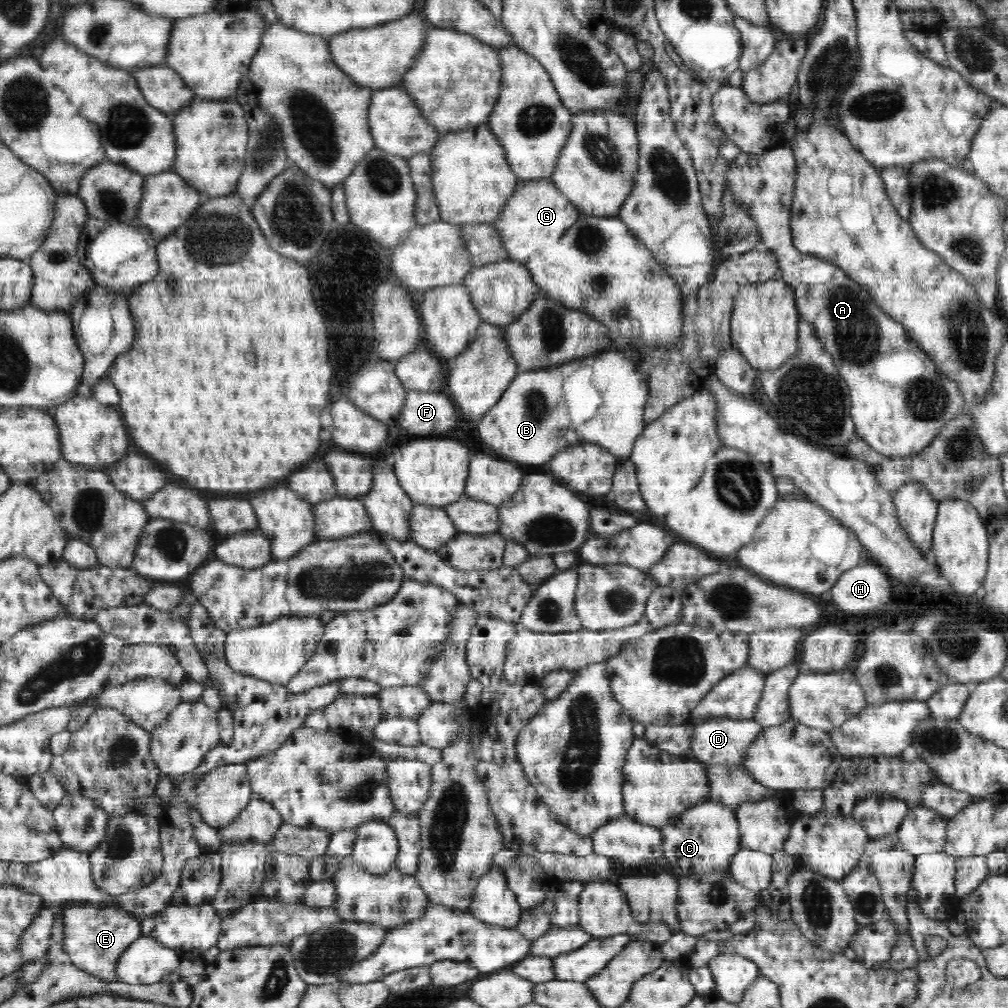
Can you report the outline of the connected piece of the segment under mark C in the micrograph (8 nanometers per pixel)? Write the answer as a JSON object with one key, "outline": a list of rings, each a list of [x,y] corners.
{"outline":[[[706,800],[691,806],[676,819],[676,822],[661,826],[659,829],[662,837],[663,856],[672,864],[672,870],[676,876],[698,876],[713,871],[727,872],[730,861],[741,847],[735,811],[725,804],[712,800]]]}

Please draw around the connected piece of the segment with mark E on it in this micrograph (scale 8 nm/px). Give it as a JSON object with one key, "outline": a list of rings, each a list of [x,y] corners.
{"outline":[[[74,904],[63,910],[61,918],[63,924],[63,949],[69,954],[70,962],[102,981],[116,982],[115,966],[122,953],[138,938],[142,937],[139,919],[122,910],[112,908],[98,908],[92,904]]]}

